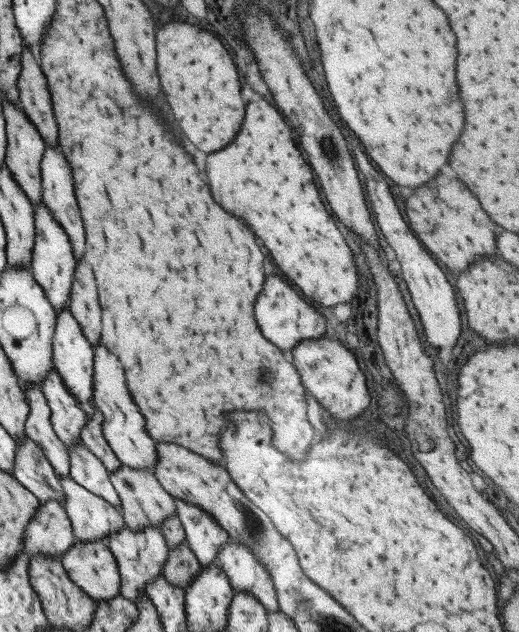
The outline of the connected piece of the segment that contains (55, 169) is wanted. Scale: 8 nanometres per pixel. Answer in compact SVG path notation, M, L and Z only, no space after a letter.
M47 146L41 159L42 178L42 202L46 204L49 212L55 220L62 226L65 234L69 237L69 242L73 246L75 260L79 260L85 252L85 234L83 234L83 222L79 216L77 200L75 200L75 186L73 186L73 174L71 167L67 164L65 155L58 146Z

